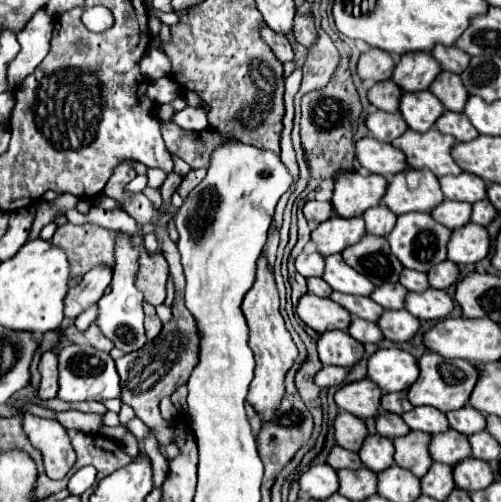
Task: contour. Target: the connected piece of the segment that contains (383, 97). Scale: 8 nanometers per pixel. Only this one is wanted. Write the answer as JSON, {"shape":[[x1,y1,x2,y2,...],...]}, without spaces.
{"shape":[[379,81,369,89,369,101,381,111,397,111,403,91,393,81]]}

